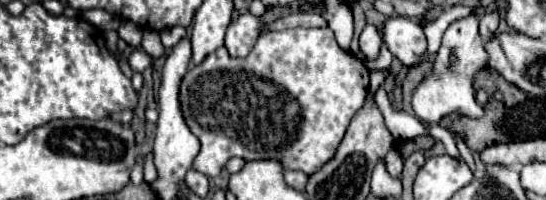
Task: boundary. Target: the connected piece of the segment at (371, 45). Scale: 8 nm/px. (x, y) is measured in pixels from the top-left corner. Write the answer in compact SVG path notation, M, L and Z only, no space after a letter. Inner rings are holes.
M365 25L361 37L359 37L359 49L367 55L369 61L373 61L379 55L379 49L383 45L381 31L375 25Z

